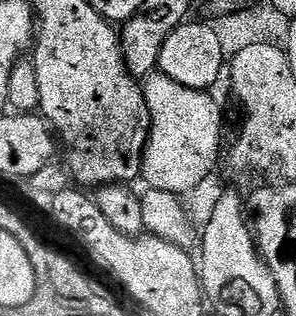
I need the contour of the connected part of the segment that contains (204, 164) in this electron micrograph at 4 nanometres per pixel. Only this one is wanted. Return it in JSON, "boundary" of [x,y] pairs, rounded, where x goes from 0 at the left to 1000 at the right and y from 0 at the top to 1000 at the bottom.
{"boundary":[[[541,225],[514,228],[510,237],[486,253],[483,263],[486,301],[493,307],[493,332],[500,354],[500,424],[493,456],[483,468],[483,538],[476,544],[480,576],[497,576],[493,589],[514,604],[554,604],[557,611],[584,611],[608,623],[632,623],[642,604],[659,604],[713,551],[726,541],[726,525],[747,516],[747,484],[740,497],[740,465],[747,459],[747,408],[753,402],[753,364],[747,358],[747,339],[733,326],[730,313],[713,301],[716,291],[652,285],[618,269],[598,266],[598,256],[584,256],[581,247],[557,244]]]}

